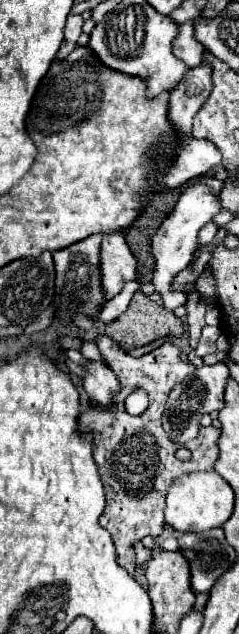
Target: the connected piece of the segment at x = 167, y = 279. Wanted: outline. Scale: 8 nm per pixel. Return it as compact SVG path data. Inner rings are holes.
M193 183L189 185L175 209L171 211L171 215L161 223L161 227L157 229L157 233L153 235L153 257L155 257L155 275L153 275L153 285L157 289L157 293L161 293L163 297L163 303L165 303L165 309L177 309L181 305L185 305L187 301L187 293L177 293L171 289L171 279L181 271L185 269L191 259L193 259L193 251L195 251L195 245L197 245L197 239L199 239L199 231L213 221L215 215L219 215L223 211L223 205L221 205L221 199L219 195L205 183Z

